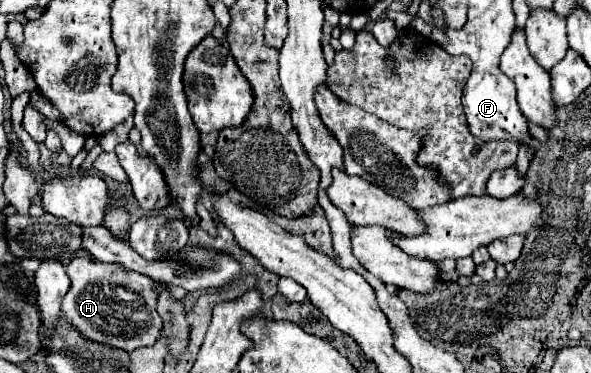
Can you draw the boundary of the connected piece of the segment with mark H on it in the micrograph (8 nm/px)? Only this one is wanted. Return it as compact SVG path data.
M74 259L66 273L72 281L66 297L62 299L64 317L88 339L112 345L122 351L134 351L138 347L154 345L160 337L160 315L156 313L156 291L154 279L146 277L142 281L142 295L132 293L138 281L134 281L134 273L126 273L118 263L100 263L88 259Z

